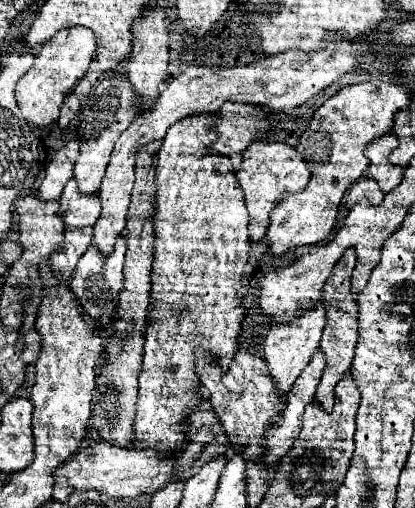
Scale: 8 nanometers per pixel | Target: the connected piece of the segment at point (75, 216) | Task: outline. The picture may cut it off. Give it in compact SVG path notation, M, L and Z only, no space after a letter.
M73 178L67 182L59 202L61 202L61 218L67 228L93 226L99 216L99 210L101 210L101 202L97 200L97 192L83 196Z

